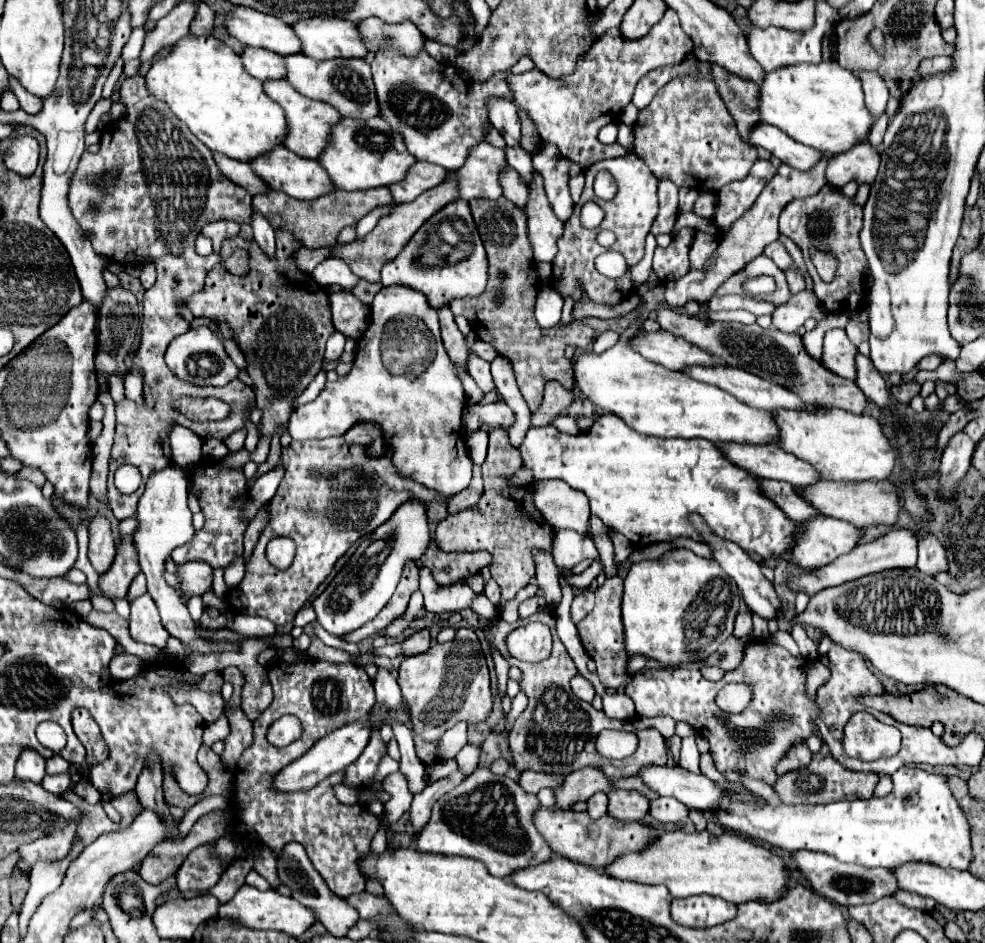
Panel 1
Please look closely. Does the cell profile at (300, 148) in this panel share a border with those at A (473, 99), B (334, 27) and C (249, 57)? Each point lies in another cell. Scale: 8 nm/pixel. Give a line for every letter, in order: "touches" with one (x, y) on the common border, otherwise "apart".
A: apart
B: apart
C: touches (274, 79)

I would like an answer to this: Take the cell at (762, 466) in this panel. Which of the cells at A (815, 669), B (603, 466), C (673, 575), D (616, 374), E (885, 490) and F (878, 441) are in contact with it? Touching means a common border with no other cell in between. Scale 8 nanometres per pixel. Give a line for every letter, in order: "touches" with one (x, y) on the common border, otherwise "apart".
A: apart
B: touches (735, 462)
C: apart
D: touches (747, 443)
E: touches (810, 486)
F: touches (801, 459)

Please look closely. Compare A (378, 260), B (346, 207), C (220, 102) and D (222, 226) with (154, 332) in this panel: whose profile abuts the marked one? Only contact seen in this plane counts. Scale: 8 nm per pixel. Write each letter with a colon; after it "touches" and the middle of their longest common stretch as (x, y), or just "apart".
A: apart
B: touches (251, 204)
C: touches (179, 119)
D: touches (220, 219)

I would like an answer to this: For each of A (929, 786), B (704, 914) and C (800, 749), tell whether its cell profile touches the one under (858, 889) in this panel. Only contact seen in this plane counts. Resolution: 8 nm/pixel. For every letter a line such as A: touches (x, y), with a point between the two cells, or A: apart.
A: touches (843, 860)
B: apart
C: apart

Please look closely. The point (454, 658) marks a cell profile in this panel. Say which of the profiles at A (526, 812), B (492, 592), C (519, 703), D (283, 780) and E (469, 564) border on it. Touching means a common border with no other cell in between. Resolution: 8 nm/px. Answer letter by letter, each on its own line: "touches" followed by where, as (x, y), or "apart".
A: apart
B: apart
C: apart
D: touches (409, 711)
E: apart

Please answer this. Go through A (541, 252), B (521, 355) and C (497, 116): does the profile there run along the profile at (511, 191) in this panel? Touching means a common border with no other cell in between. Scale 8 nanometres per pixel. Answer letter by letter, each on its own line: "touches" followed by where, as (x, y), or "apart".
A: touches (527, 200)
B: touches (514, 204)
C: apart

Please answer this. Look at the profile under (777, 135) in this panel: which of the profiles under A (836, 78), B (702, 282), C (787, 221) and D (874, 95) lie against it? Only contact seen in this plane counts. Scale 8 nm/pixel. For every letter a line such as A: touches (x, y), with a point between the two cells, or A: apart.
A: touches (794, 139)
B: touches (803, 171)
C: apart
D: apart

